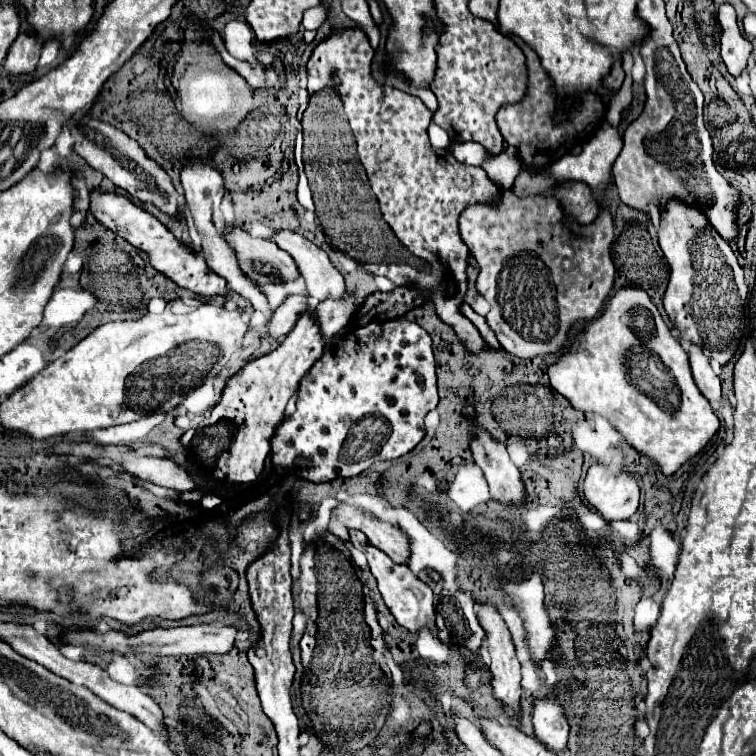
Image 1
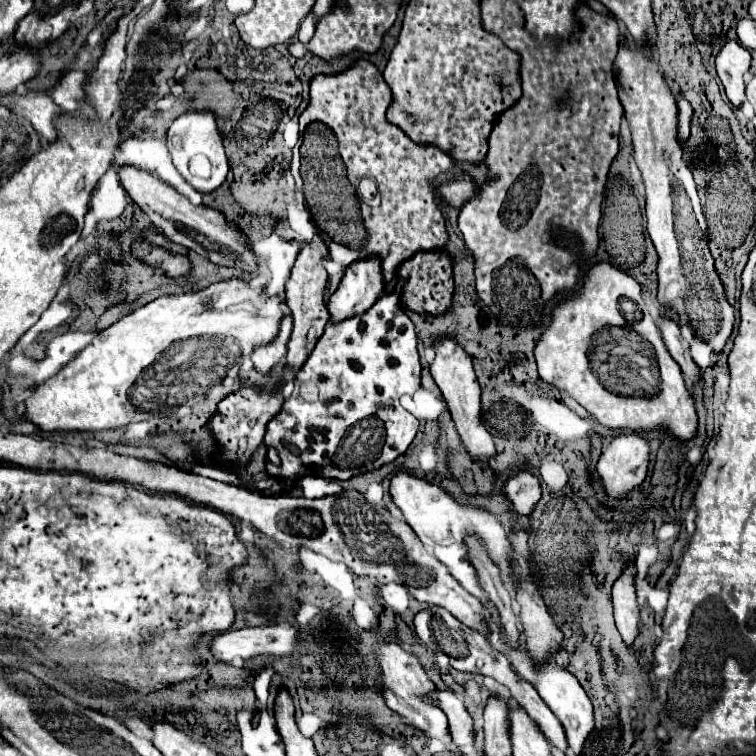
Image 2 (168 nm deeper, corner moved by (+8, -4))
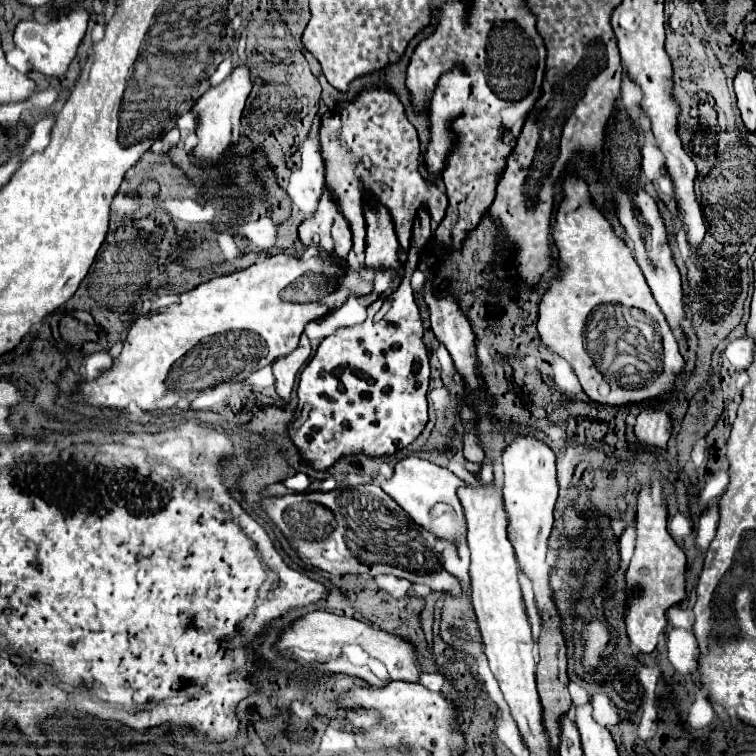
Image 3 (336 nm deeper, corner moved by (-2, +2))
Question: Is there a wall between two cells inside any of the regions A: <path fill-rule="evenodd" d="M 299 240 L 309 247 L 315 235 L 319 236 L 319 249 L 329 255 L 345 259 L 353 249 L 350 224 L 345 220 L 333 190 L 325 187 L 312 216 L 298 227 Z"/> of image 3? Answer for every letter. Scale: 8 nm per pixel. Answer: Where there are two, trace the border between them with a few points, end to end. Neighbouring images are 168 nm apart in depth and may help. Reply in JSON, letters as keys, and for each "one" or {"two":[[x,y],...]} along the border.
{"A":"one"}

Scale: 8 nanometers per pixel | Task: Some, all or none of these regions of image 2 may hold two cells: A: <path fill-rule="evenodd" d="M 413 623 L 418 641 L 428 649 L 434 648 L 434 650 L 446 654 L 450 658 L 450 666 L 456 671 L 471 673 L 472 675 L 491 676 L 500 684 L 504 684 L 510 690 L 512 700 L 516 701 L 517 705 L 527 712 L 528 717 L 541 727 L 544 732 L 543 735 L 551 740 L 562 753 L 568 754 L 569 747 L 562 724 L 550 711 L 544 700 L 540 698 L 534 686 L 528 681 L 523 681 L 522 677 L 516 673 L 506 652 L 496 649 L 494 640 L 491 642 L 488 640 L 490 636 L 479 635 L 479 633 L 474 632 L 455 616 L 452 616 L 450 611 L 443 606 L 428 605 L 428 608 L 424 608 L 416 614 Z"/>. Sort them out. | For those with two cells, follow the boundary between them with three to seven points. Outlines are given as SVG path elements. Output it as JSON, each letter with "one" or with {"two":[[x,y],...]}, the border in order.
{"A":"one"}

